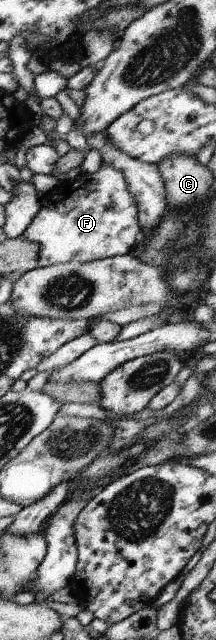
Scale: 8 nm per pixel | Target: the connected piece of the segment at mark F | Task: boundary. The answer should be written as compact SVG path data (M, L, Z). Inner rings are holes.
M101 162L94 173L80 172L73 180L58 183L55 188L45 193L41 198L39 210L22 232L25 240L38 246L36 267L48 267L69 261L88 263L131 253L137 244L139 226L136 202L126 186L126 180L120 170Z

